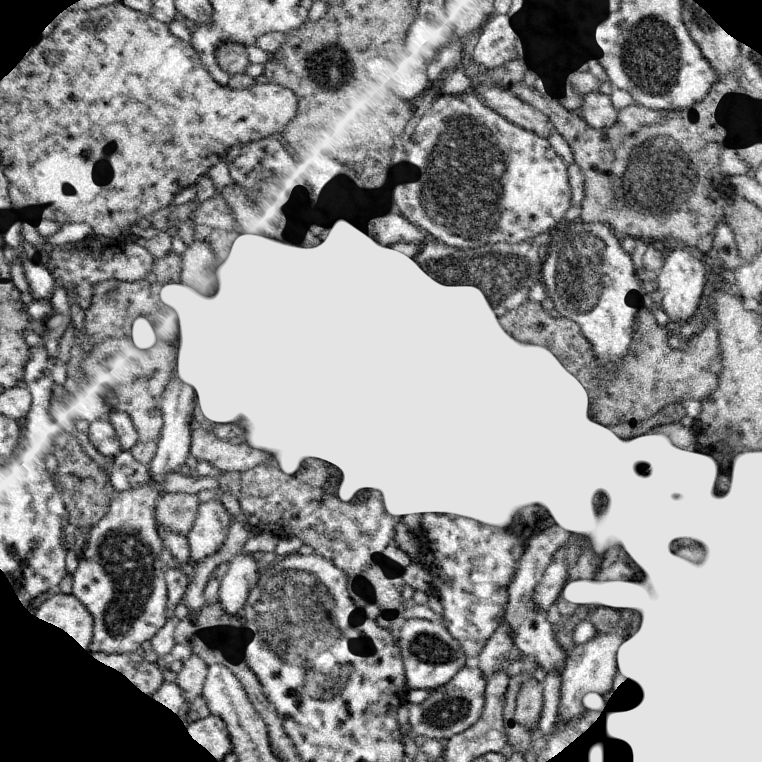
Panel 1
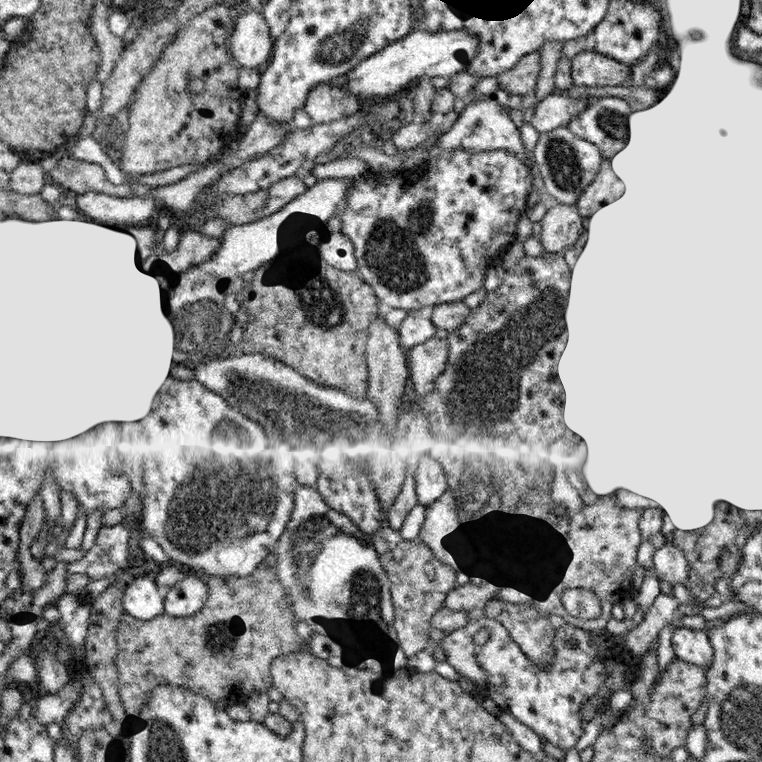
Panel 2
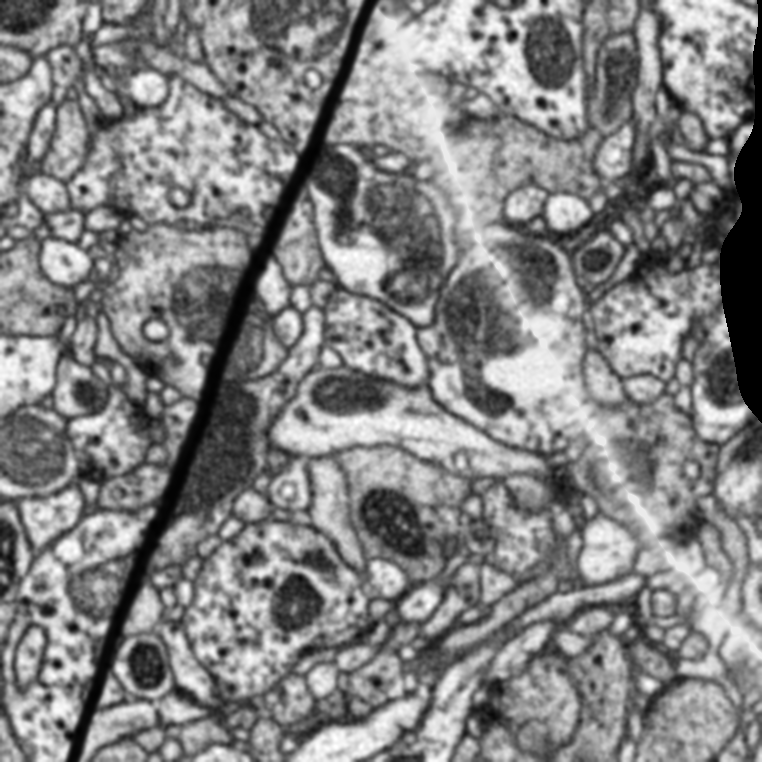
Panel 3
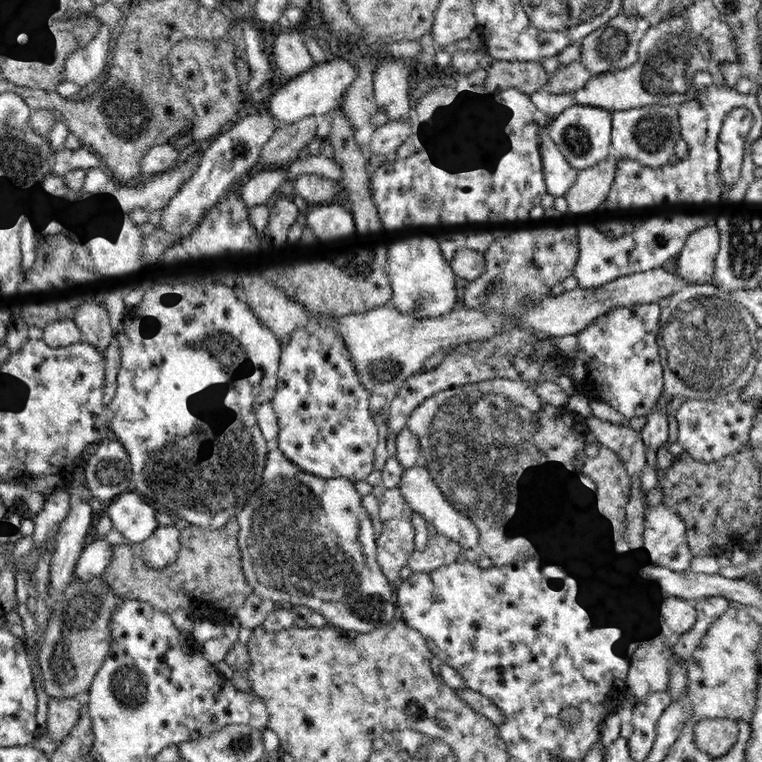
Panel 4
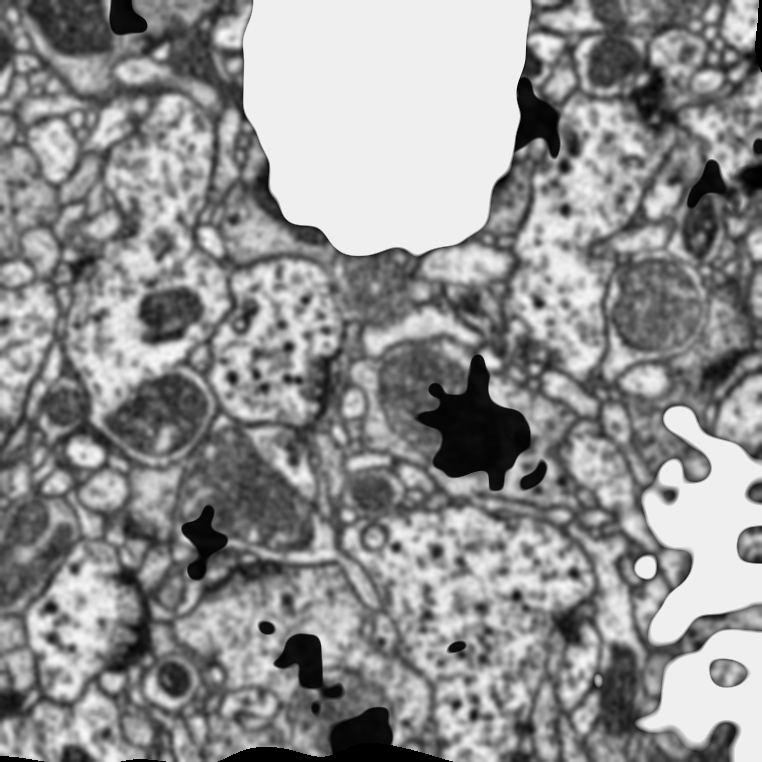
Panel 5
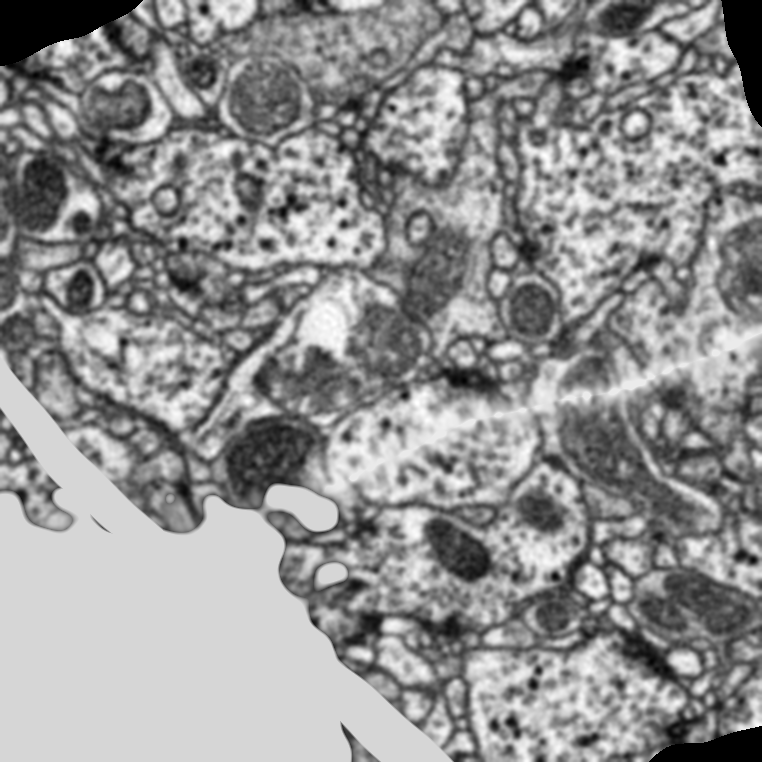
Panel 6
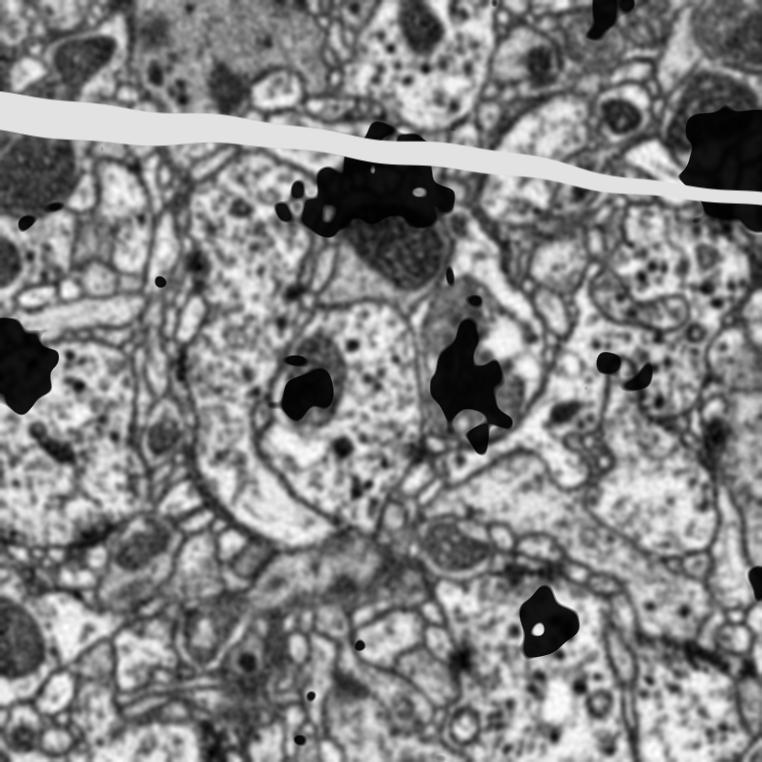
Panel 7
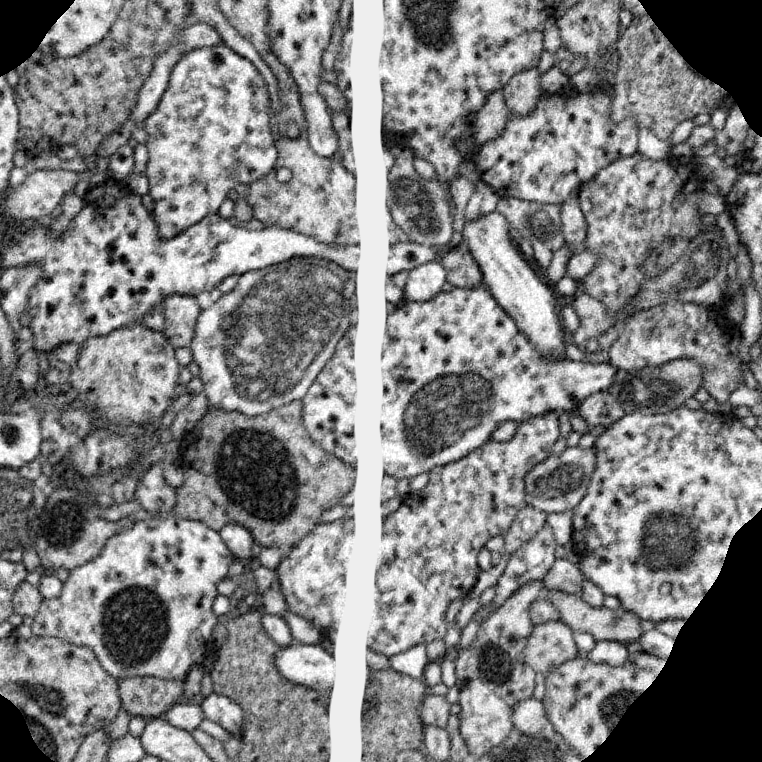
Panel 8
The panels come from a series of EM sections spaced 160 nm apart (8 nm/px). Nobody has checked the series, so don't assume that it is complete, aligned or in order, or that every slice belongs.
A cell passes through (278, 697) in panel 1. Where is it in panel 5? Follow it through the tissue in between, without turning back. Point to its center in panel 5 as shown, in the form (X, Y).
(602, 156)

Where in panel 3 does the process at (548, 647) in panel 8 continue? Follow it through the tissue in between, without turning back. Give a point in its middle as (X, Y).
(605, 387)

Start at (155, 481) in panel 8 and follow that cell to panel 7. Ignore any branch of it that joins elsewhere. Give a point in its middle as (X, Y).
(464, 139)

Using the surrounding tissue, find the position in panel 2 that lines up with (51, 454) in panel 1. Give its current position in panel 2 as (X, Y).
(708, 579)

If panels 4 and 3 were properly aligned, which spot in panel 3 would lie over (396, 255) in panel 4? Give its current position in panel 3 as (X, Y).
(319, 504)

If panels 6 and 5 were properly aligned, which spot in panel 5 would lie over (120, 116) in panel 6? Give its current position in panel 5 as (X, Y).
(676, 151)

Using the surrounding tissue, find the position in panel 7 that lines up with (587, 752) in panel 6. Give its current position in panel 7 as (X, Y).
(14, 440)

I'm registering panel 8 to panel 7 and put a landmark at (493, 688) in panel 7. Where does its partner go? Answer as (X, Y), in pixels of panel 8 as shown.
(484, 69)

